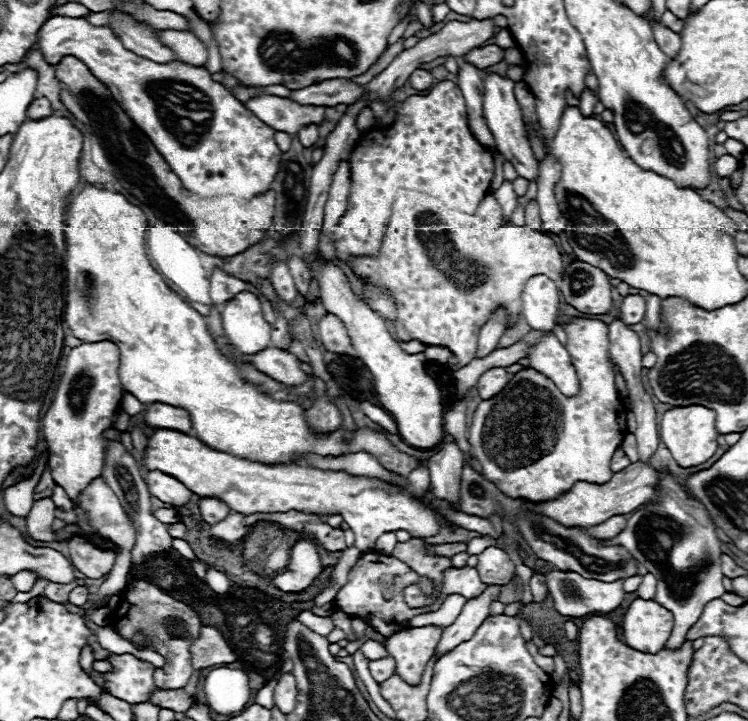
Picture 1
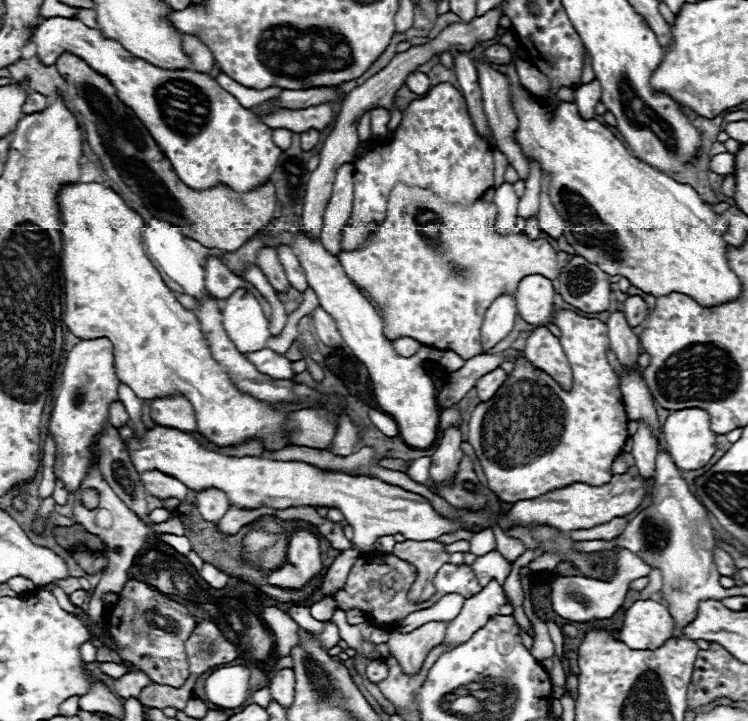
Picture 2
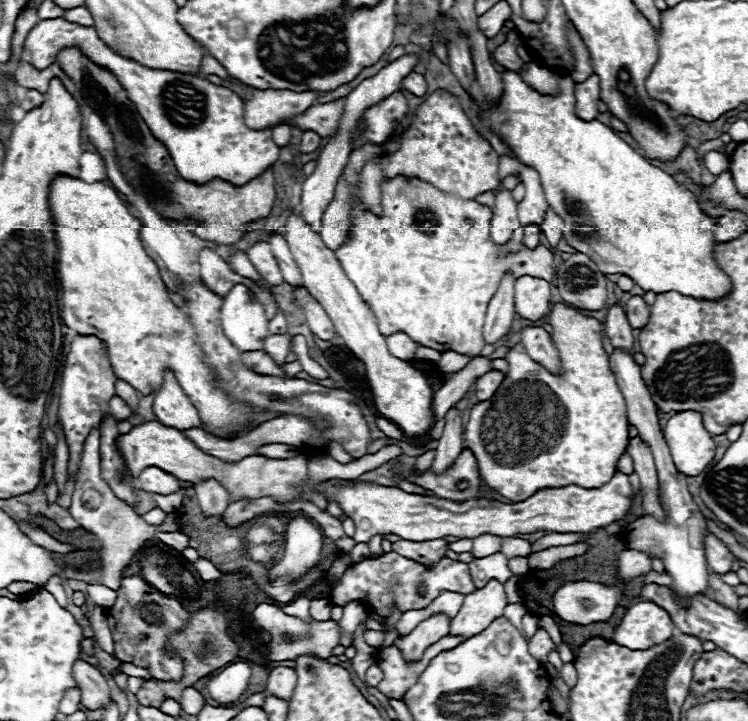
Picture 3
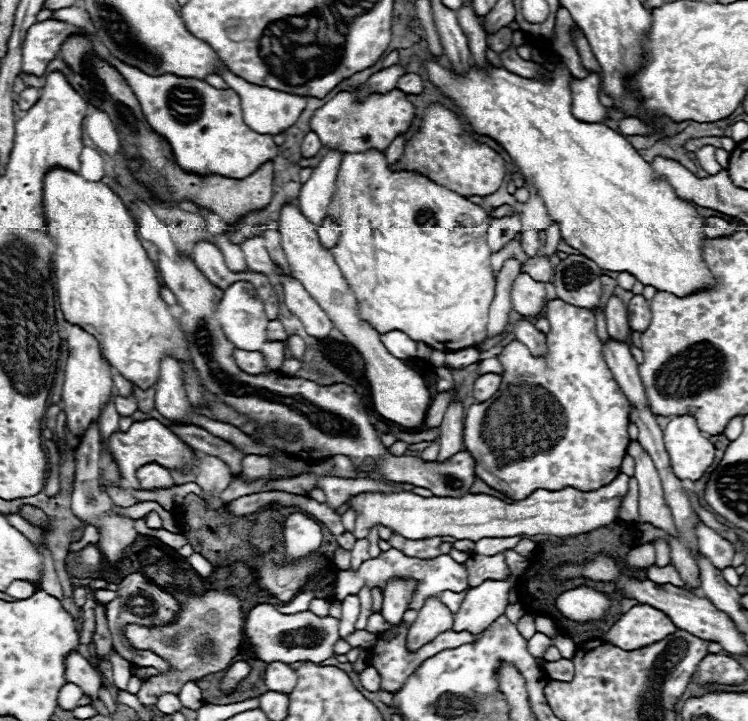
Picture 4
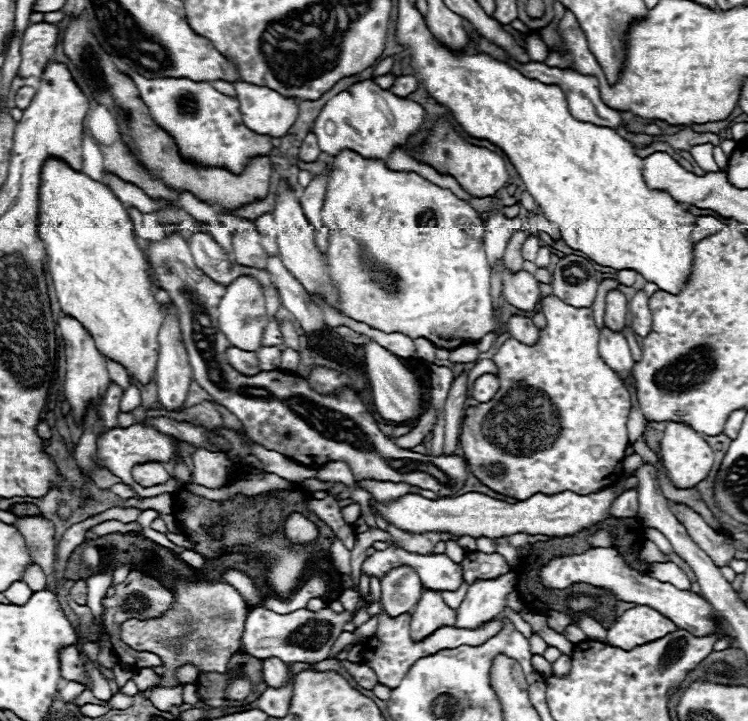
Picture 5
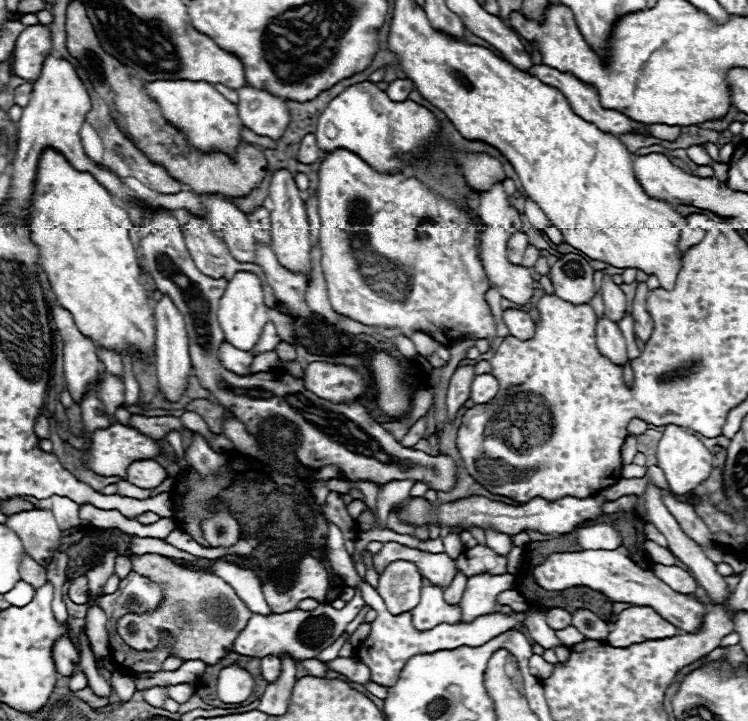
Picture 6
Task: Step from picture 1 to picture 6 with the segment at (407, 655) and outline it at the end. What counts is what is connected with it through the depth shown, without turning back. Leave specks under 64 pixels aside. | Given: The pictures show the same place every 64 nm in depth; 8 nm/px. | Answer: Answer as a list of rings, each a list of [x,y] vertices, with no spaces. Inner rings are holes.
[[[426,584],[420,590],[420,602],[412,608],[412,624],[416,630],[432,630],[436,624],[460,622],[462,610],[458,604],[448,604],[442,598],[444,588]]]

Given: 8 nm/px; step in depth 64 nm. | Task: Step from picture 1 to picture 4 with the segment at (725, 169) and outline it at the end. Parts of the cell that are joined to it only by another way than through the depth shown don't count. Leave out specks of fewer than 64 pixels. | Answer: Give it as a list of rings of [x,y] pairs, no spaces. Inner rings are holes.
[[[702,146],[700,150],[696,150],[696,152],[694,152],[694,154],[696,154],[698,164],[700,164],[708,174],[716,174],[716,172],[720,172],[720,170],[722,170],[722,168],[720,168],[720,164],[716,162],[714,152],[716,152],[716,148],[714,148],[714,146]]]

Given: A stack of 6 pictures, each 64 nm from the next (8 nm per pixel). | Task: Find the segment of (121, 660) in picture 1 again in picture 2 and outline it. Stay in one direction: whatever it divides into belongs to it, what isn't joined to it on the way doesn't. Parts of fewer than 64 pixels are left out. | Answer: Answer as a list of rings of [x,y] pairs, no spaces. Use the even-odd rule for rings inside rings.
[[[136,670],[136,672],[128,672],[122,678],[114,680],[114,690],[122,698],[138,698],[140,690],[146,688],[148,684],[152,684],[152,680],[142,670]]]

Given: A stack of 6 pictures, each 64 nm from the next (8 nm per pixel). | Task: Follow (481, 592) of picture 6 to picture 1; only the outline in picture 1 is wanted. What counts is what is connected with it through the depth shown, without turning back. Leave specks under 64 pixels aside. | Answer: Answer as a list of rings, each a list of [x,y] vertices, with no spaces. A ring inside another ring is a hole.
[[[488,584],[488,588],[480,596],[468,600],[464,604],[460,616],[450,626],[444,628],[442,638],[436,646],[436,654],[442,656],[442,654],[450,652],[452,648],[456,648],[458,644],[462,644],[464,640],[470,640],[472,634],[476,632],[476,628],[490,616],[490,606],[498,598],[500,598],[500,586]]]

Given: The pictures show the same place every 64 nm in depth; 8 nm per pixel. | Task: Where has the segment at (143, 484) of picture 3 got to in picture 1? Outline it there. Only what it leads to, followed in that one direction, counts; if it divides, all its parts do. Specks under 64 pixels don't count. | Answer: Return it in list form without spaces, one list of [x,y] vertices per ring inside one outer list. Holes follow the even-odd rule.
[[[152,470],[146,474],[146,484],[148,484],[148,492],[154,498],[158,498],[166,504],[172,504],[172,506],[188,504],[190,494],[192,494],[180,480],[176,480],[174,476],[168,476],[164,472],[158,472],[158,470]]]

